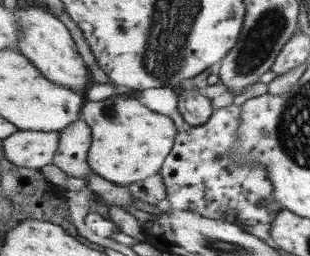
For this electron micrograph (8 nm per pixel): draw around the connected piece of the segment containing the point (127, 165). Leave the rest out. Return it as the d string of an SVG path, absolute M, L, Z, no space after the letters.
M116 94L98 102L86 100L82 113L82 119L90 125L94 137L89 155L90 166L96 174L116 185L127 187L135 181L160 174L165 167L166 159L177 144L179 133L174 121L166 115L148 109L138 99L129 98L128 95Z

